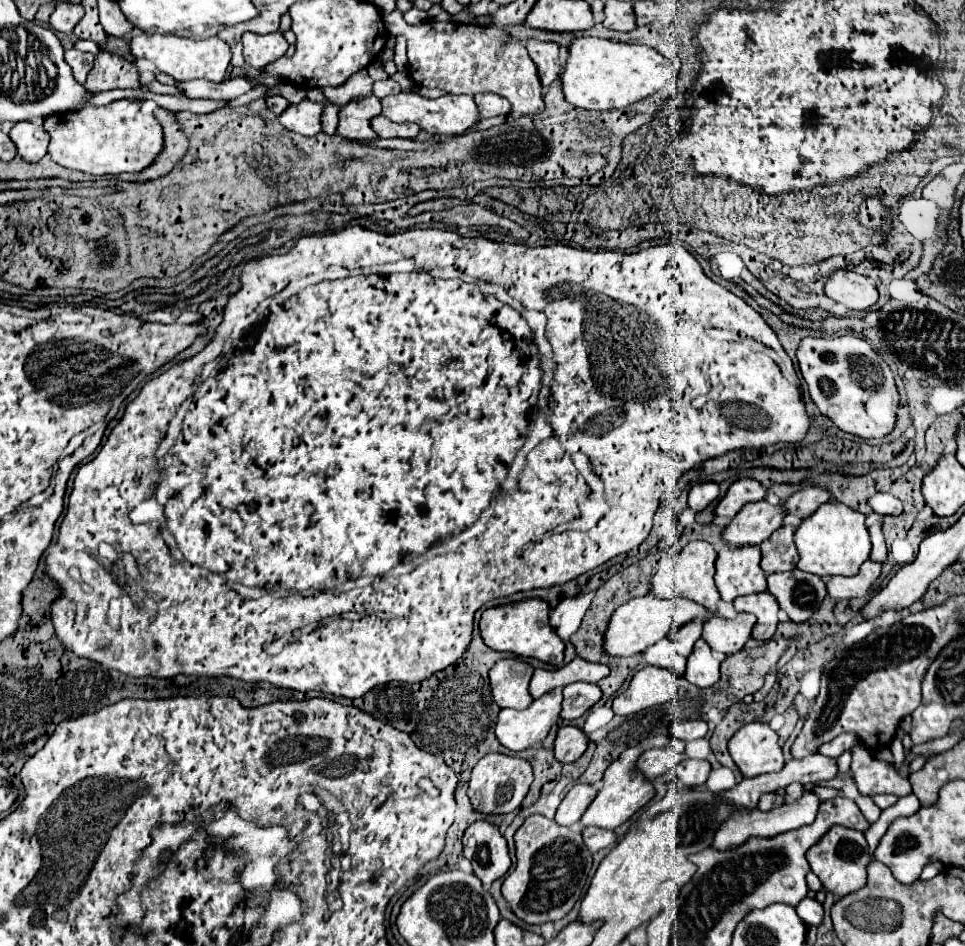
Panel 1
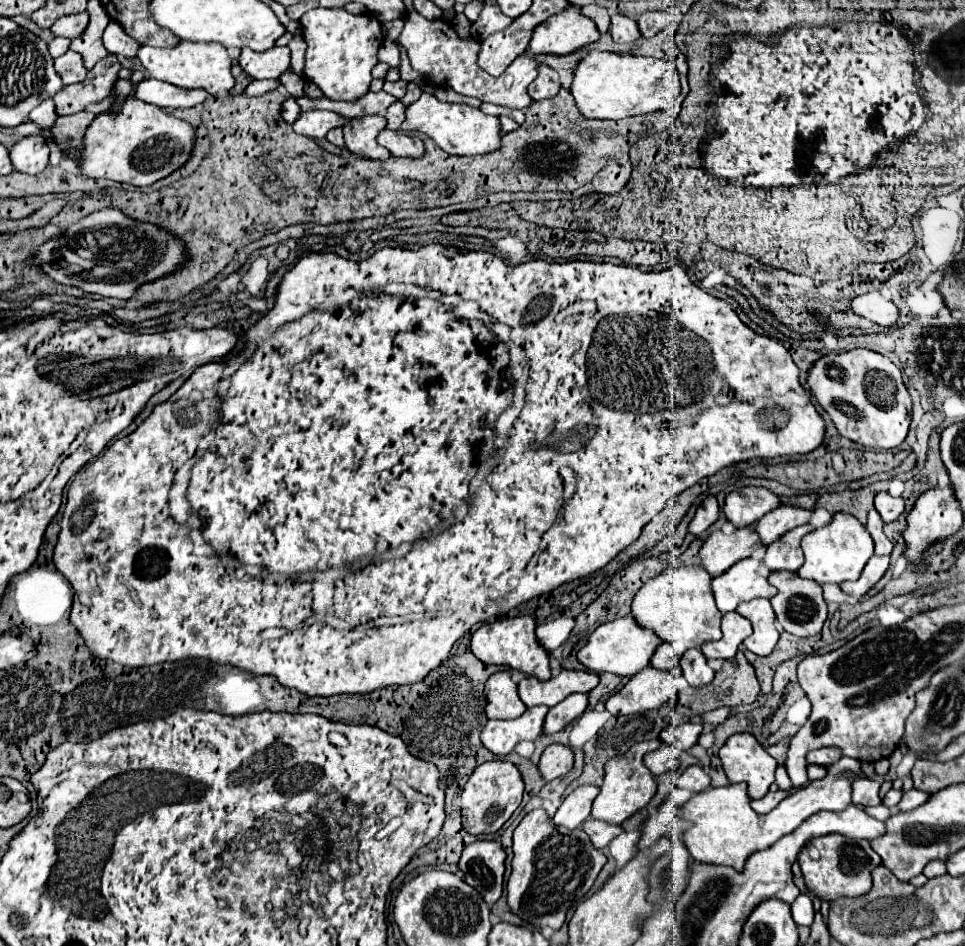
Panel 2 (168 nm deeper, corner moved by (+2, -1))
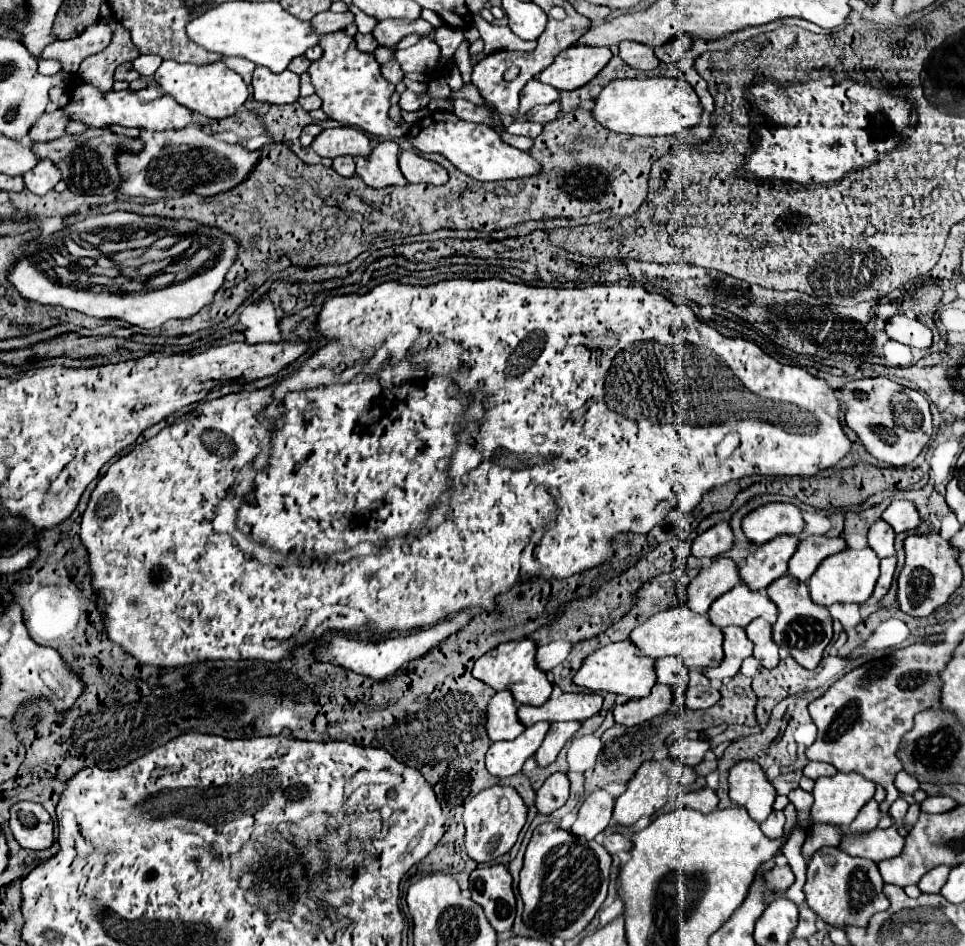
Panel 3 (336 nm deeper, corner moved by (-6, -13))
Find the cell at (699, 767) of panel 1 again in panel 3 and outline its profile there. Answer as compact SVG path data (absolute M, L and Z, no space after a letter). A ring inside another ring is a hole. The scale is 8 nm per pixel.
M703 787L703 789L697 789L697 791L685 793L683 801L691 809L697 809L701 813L711 813L717 807L719 797L717 797L717 793L711 787Z

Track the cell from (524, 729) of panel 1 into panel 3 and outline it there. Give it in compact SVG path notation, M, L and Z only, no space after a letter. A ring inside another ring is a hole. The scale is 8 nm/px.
M543 721L527 727L513 741L493 741L485 757L487 771L495 777L511 777L519 773L525 759L541 747L547 735L547 729L549 729L549 723Z

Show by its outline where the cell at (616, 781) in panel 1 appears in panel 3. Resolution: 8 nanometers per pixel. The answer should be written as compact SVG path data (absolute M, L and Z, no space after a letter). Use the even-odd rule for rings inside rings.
M673 759L645 761L627 783L627 791L615 799L613 823L629 827L641 817L651 817L667 803L667 781L671 781L665 771L671 767Z

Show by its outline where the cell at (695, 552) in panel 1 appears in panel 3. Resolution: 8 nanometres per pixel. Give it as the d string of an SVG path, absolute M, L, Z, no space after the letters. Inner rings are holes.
M669 607L661 613L655 613L643 625L635 627L631 631L629 639L641 649L641 655L655 657L655 659L661 659L667 655L677 655L681 659L681 663L687 667L687 677L689 677L691 667L697 667L697 669L703 669L709 665L713 667L713 665L719 665L719 661L723 659L721 627L707 621L705 615L693 613L689 607Z

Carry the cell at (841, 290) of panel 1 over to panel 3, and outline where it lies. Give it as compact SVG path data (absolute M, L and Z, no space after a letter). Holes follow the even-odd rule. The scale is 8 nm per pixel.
M893 315L885 323L885 333L889 339L895 339L903 345L927 349L931 345L931 331L917 319L909 319L907 315Z

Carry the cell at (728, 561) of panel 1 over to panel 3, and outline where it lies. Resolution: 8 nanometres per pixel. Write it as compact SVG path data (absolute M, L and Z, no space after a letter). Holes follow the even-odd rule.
M739 583L731 591L723 593L709 607L707 615L711 623L721 627L729 627L729 625L747 627L757 617L763 617L765 621L775 623L777 605L769 601L765 589L753 593L745 583Z

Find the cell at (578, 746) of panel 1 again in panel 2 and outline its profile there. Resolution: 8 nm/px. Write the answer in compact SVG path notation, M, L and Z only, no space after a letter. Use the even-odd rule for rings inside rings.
M549 745L539 761L539 773L545 781L553 781L557 777L563 777L573 767L573 753L565 745Z

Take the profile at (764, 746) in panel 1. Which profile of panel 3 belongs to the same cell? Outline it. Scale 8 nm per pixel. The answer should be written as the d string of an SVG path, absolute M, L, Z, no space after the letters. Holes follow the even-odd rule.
M743 759L729 769L729 797L745 807L753 821L763 823L773 811L777 791L757 761Z

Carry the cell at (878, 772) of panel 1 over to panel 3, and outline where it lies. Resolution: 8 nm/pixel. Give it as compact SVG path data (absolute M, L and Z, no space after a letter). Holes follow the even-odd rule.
M871 799L857 815L857 819L849 825L849 831L851 833L865 833L865 831L871 831L877 827L881 819L881 811L879 811L879 803L875 799Z

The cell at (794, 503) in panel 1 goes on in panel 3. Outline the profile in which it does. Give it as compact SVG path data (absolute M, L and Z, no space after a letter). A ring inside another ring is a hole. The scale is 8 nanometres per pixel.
M775 537L757 549L755 555L745 559L741 567L741 579L751 589L765 589L769 583L785 575L787 561L795 553L799 545L799 537Z

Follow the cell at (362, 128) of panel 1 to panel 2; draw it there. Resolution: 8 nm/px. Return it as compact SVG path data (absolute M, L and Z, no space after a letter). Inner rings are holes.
M367 115L367 117L351 119L343 127L345 147L351 153L361 155L371 161L387 161L391 157L391 153L377 143L377 135L385 129L385 125L387 125L387 121L381 115L373 115L373 117Z

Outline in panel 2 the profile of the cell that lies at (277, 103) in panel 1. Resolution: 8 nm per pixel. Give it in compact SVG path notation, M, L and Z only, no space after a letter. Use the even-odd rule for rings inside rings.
M287 97L287 101L285 101L285 105L281 107L281 111L283 111L283 119L291 125L291 123L295 123L295 119L299 117L299 113L301 113L301 109L299 109L299 105L297 105L297 101L293 99L293 97Z

